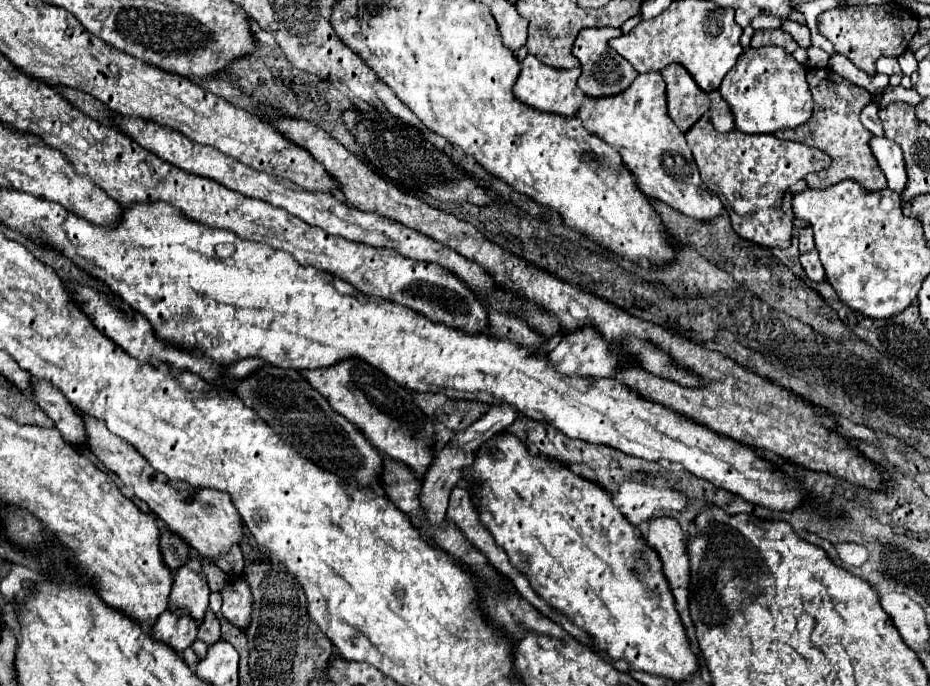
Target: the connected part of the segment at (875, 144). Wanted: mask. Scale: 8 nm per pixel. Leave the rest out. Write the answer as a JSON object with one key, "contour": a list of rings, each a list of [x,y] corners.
{"contour":[[[871,138],[869,144],[873,156],[879,162],[879,168],[883,170],[885,178],[887,178],[887,186],[893,192],[901,192],[907,184],[907,174],[905,174],[905,162],[903,162],[903,152],[901,148],[887,138]]]}

